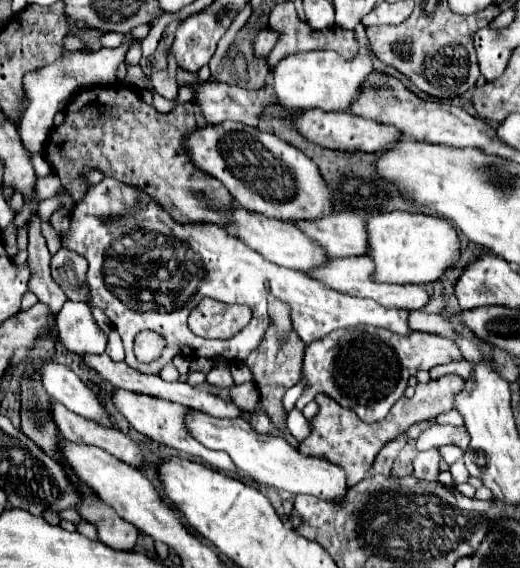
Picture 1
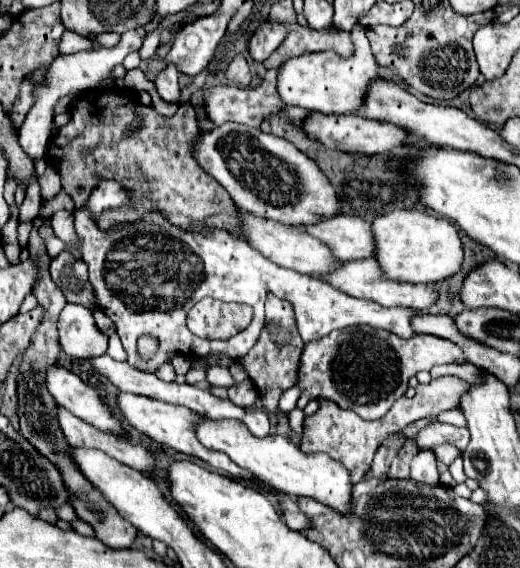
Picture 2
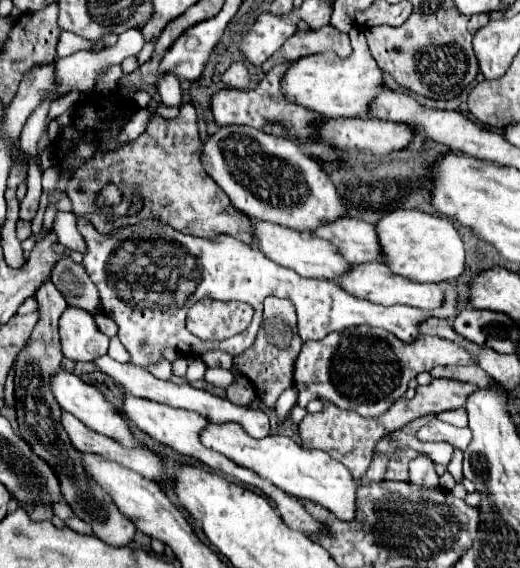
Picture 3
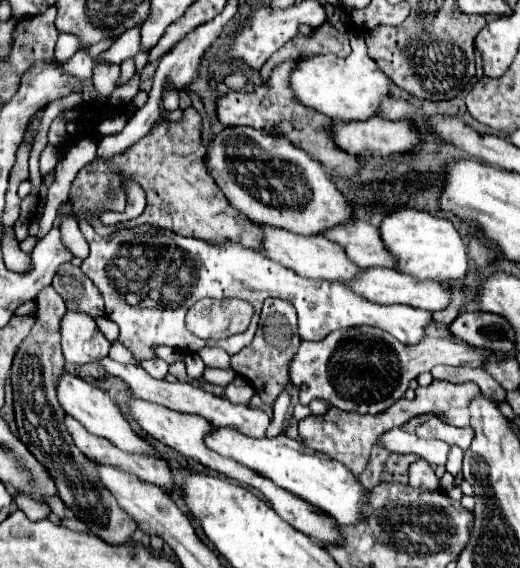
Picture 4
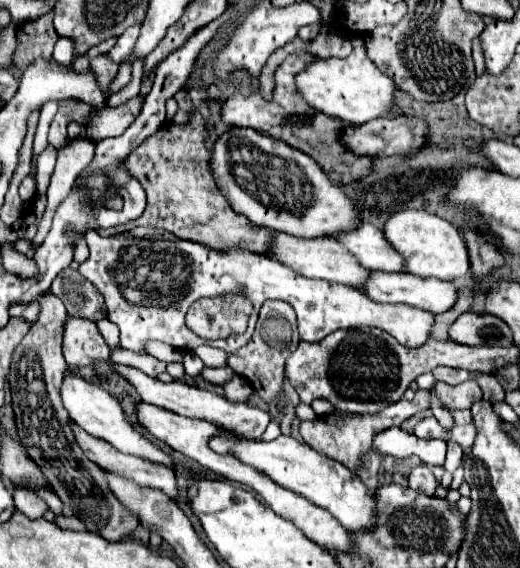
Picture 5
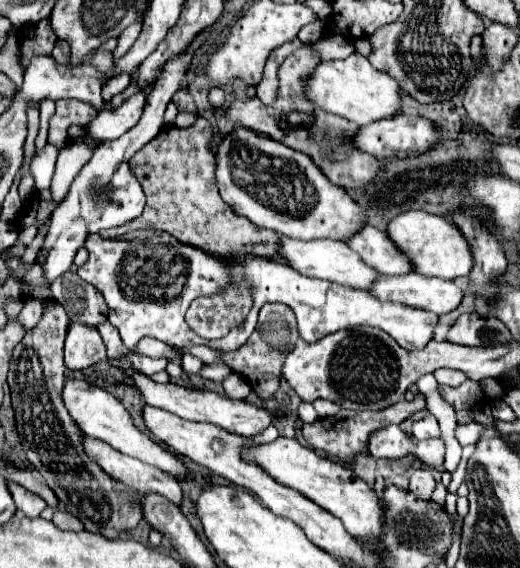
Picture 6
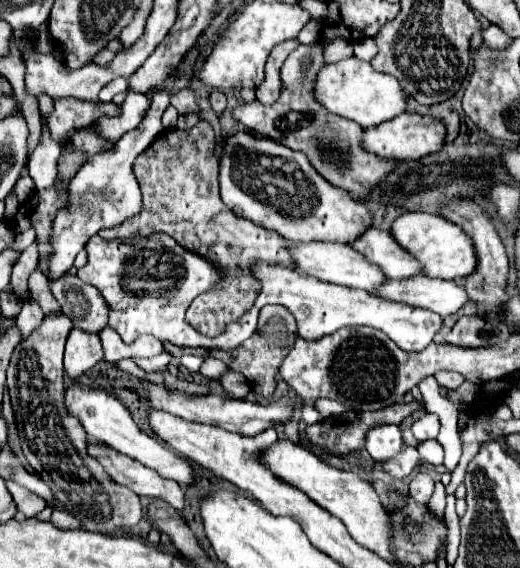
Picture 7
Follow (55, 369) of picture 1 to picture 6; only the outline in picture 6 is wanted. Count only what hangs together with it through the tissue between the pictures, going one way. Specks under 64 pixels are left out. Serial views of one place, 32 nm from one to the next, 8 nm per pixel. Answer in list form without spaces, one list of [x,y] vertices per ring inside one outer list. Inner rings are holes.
[[[66,378],[64,382],[64,392],[62,392],[64,404],[70,412],[70,416],[76,420],[76,424],[80,426],[82,432],[86,432],[88,436],[94,436],[98,440],[108,442],[112,448],[116,448],[118,452],[124,452],[128,456],[134,456],[138,460],[146,460],[146,464],[152,464],[156,468],[162,468],[164,472],[172,474],[174,478],[184,478],[186,476],[186,466],[182,462],[178,462],[174,458],[172,452],[162,450],[160,444],[156,444],[154,440],[150,440],[146,434],[142,434],[134,424],[130,414],[126,412],[126,408],[120,404],[118,398],[114,398],[110,392],[106,392],[104,388],[98,388],[94,384],[88,384],[86,380],[80,378]]]

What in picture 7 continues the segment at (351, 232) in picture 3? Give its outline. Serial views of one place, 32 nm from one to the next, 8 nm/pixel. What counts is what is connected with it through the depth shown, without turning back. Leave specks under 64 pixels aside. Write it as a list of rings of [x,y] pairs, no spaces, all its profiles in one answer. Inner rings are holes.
[[[370,226],[352,242],[352,248],[356,248],[356,252],[360,252],[368,262],[380,266],[388,278],[408,278],[420,274],[420,264],[416,264],[416,260],[412,260],[412,256],[408,256],[396,240],[392,240],[390,232]]]

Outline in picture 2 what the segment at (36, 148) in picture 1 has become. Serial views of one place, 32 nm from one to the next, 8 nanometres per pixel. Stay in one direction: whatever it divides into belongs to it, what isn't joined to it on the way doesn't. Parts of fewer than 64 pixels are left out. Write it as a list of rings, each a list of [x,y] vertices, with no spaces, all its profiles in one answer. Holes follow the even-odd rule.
[[[134,30],[122,34],[122,40],[118,46],[114,48],[96,48],[96,50],[86,50],[86,52],[74,52],[74,54],[64,54],[58,56],[46,70],[44,80],[42,82],[34,82],[32,84],[32,96],[34,96],[34,104],[28,110],[18,138],[20,138],[20,146],[24,148],[24,152],[28,152],[30,158],[42,158],[48,142],[50,142],[50,128],[52,128],[52,120],[54,120],[54,106],[62,98],[69,94],[80,94],[90,90],[96,90],[103,80],[108,79],[115,66],[122,64],[126,54],[132,50],[140,50],[142,46],[142,36],[138,36]]]

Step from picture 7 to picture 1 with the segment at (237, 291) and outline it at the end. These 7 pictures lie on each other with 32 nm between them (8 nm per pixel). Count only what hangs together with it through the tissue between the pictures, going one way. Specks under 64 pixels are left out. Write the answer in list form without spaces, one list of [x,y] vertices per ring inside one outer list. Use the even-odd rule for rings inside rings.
[[[206,298],[202,304],[192,308],[188,326],[196,336],[202,338],[232,338],[250,320],[252,310],[248,306],[232,306],[218,300]]]

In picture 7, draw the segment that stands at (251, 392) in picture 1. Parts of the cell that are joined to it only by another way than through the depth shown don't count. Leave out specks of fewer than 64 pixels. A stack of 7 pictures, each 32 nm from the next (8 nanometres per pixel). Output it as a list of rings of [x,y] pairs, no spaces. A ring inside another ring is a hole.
[[[228,370],[220,378],[220,384],[224,386],[224,390],[230,398],[246,398],[250,392],[250,384],[244,380],[244,376],[240,376],[238,372],[232,372],[232,370]]]

